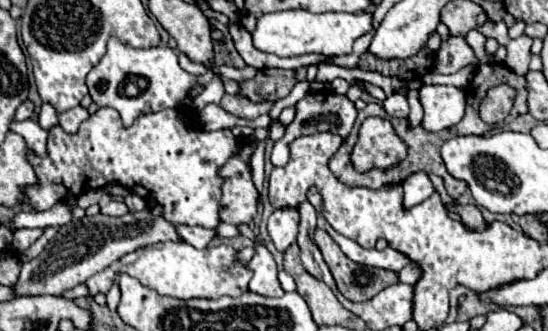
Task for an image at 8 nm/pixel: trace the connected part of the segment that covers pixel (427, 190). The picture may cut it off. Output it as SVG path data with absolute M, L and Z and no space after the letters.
M416 172L416 174L408 176L408 180L402 182L402 188L404 188L404 202L402 202L404 208L412 208L412 206L424 202L434 192L434 186L432 186L428 174L424 174L424 172Z

